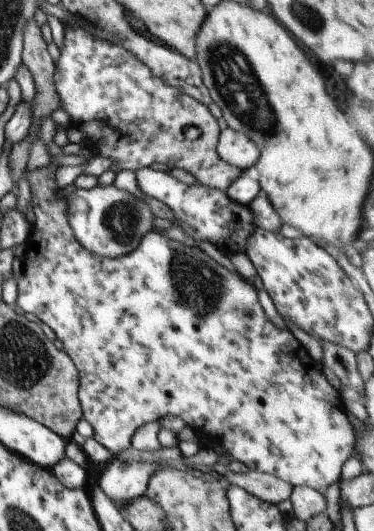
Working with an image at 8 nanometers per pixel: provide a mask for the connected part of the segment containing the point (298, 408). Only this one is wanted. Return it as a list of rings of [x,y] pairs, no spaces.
[[[49,165],[46,169],[36,170],[30,174],[28,178],[31,183],[31,192],[33,197],[33,211],[35,212],[35,223],[32,224],[34,231],[43,231],[43,241],[31,241],[31,245],[29,247],[25,247],[24,255],[21,256],[25,260],[25,267],[23,269],[23,274],[19,277],[19,280],[16,281],[16,285],[18,286],[18,295],[16,300],[16,308],[20,309],[20,311],[31,313],[31,315],[35,315],[35,317],[39,318],[41,322],[47,324],[55,333],[56,339],[63,343],[63,352],[69,355],[69,358],[73,361],[75,368],[78,370],[80,385],[78,388],[78,399],[81,405],[82,410],[82,418],[87,420],[91,427],[93,428],[93,438],[100,445],[103,445],[115,458],[115,455],[120,452],[126,451],[129,447],[132,446],[132,438],[134,434],[146,424],[150,422],[162,422],[163,418],[166,415],[176,415],[180,417],[186,425],[189,425],[195,429],[198,433],[200,440],[202,438],[205,441],[209,441],[210,444],[214,446],[221,445],[225,448],[227,453],[230,456],[233,456],[235,460],[243,463],[248,470],[254,470],[260,473],[269,473],[269,475],[274,475],[278,479],[289,483],[292,487],[294,486],[309,486],[315,490],[329,489],[332,484],[335,484],[337,481],[340,481],[340,474],[342,471],[342,466],[345,464],[345,461],[351,456],[351,453],[354,452],[354,431],[351,423],[347,421],[347,413],[345,411],[345,407],[342,405],[343,398],[341,397],[341,393],[335,390],[323,377],[322,377],[322,365],[317,361],[314,361],[308,353],[306,353],[305,349],[301,345],[301,343],[294,337],[294,335],[287,330],[278,329],[263,312],[262,306],[258,301],[258,293],[255,287],[251,285],[249,282],[245,282],[237,273],[231,274],[227,269],[223,268],[221,265],[216,263],[207,253],[204,253],[199,247],[187,245],[183,245],[183,243],[177,243],[177,241],[173,241],[173,239],[168,239],[161,235],[156,229],[149,231],[139,243],[139,246],[131,251],[128,255],[117,257],[116,259],[108,259],[108,258],[99,258],[98,256],[93,256],[91,253],[88,253],[76,240],[73,236],[72,230],[70,229],[70,224],[68,223],[68,216],[66,215],[66,202],[64,198],[60,198],[57,196],[56,192],[59,188],[55,185],[52,175],[57,170],[55,165]]]

